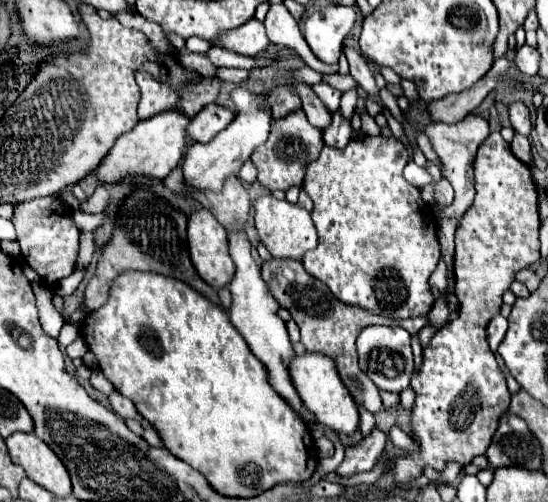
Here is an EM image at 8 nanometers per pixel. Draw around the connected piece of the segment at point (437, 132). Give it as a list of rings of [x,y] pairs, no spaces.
[[[470,113],[468,117],[464,117],[464,121],[460,121],[456,125],[430,123],[426,127],[426,135],[430,137],[432,147],[434,147],[434,151],[438,153],[438,157],[440,157],[440,161],[444,165],[442,175],[452,183],[454,193],[456,193],[454,203],[450,207],[442,209],[438,213],[438,219],[448,219],[448,217],[460,219],[464,215],[464,211],[472,205],[472,201],[474,201],[474,169],[472,169],[472,163],[474,163],[474,157],[476,157],[478,147],[488,137],[488,133],[490,133],[488,121],[484,117],[480,117],[480,115],[474,115],[474,113]]]

